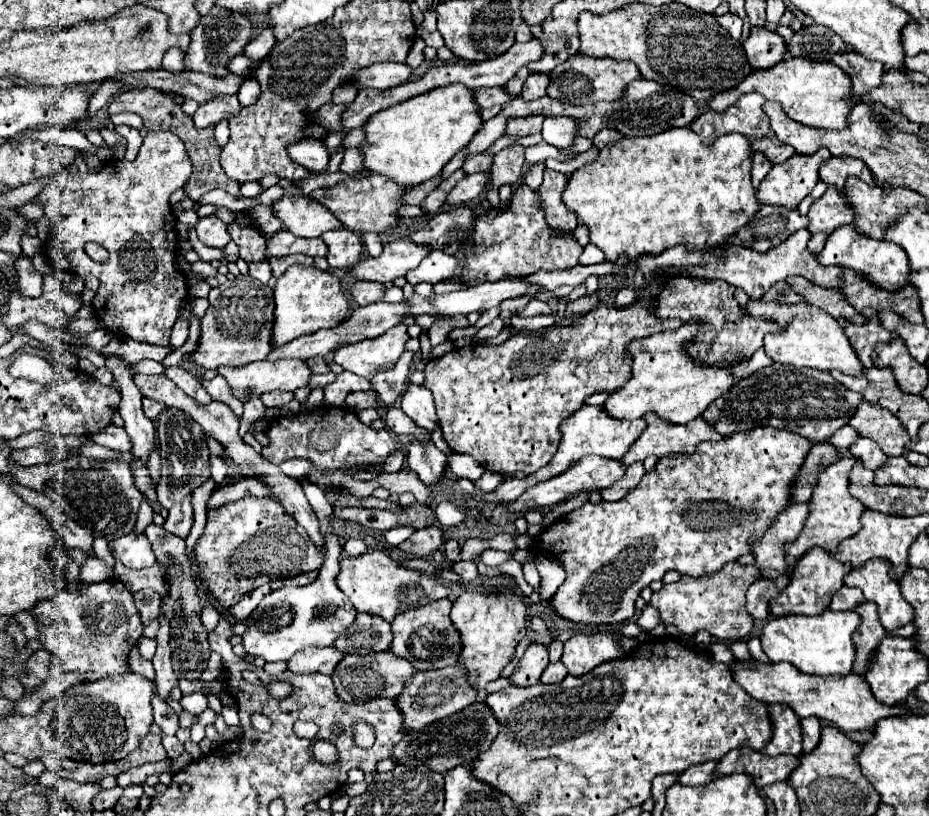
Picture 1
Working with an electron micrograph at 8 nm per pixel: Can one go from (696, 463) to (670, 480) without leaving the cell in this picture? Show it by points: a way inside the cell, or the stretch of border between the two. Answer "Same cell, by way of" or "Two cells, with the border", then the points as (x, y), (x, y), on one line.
Same cell, by way of (682, 472)

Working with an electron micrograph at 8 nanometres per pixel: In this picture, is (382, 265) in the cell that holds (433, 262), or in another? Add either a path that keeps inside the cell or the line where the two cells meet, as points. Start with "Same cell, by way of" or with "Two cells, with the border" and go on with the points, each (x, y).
Two cells, with the border (404, 277), (408, 271), (418, 267), (422, 259), (430, 251)

